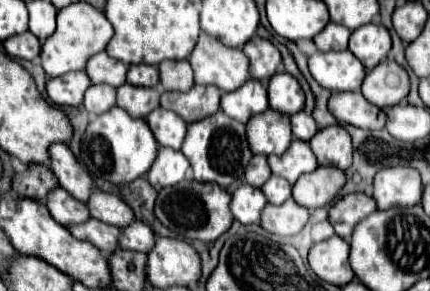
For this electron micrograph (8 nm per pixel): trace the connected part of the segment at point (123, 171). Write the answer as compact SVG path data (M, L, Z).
M112 107L110 111L94 117L82 135L80 145L80 161L86 165L90 175L116 185L126 185L144 177L150 171L156 153L158 145L152 131L148 129L148 123L144 119L130 117L128 111L118 107Z

